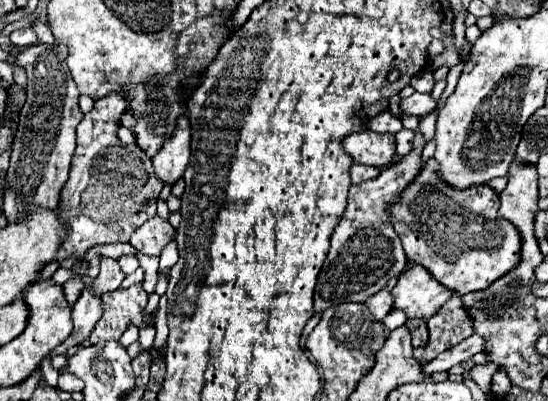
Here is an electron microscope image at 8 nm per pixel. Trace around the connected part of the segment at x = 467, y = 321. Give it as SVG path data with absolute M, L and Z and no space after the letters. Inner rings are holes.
M458 293L450 301L446 301L434 317L428 319L428 331L428 343L420 349L414 349L414 359L420 365L430 363L438 353L450 349L452 345L460 343L462 339L474 333L472 317L468 315Z

